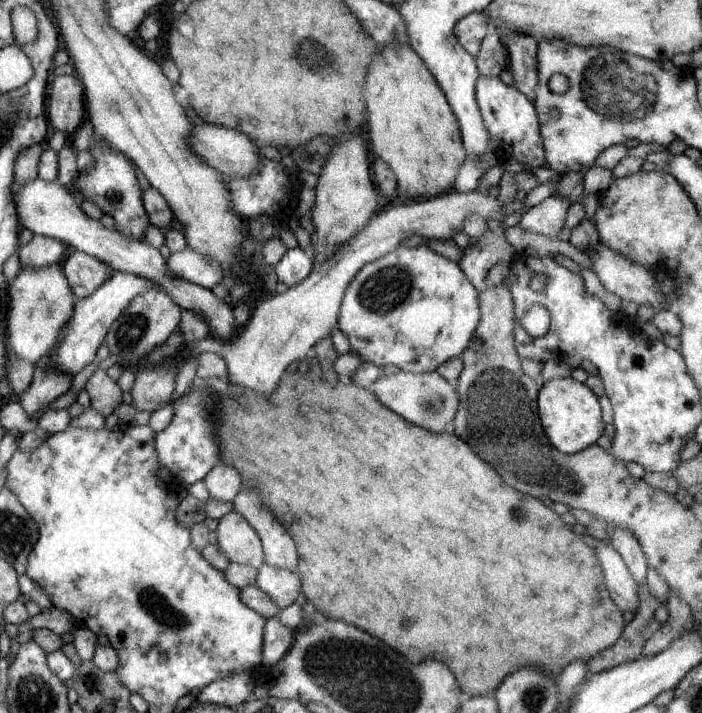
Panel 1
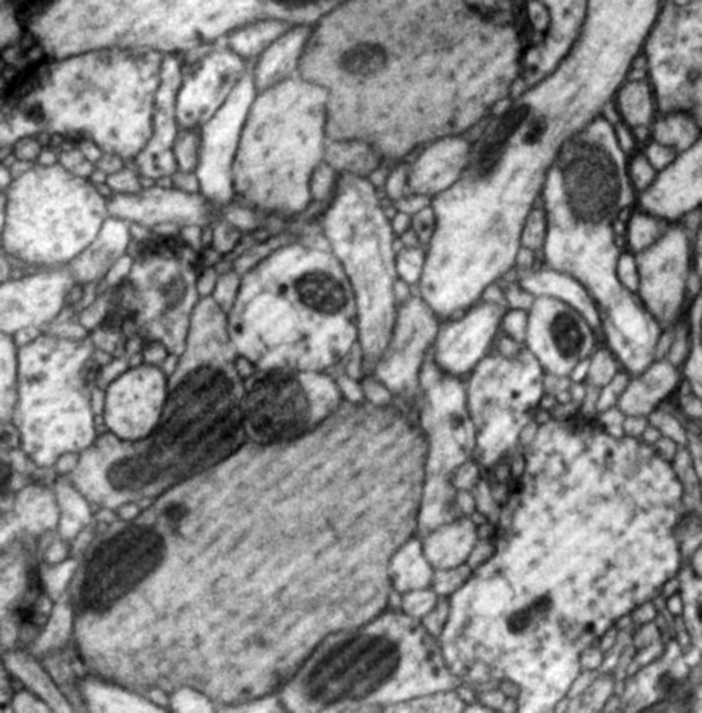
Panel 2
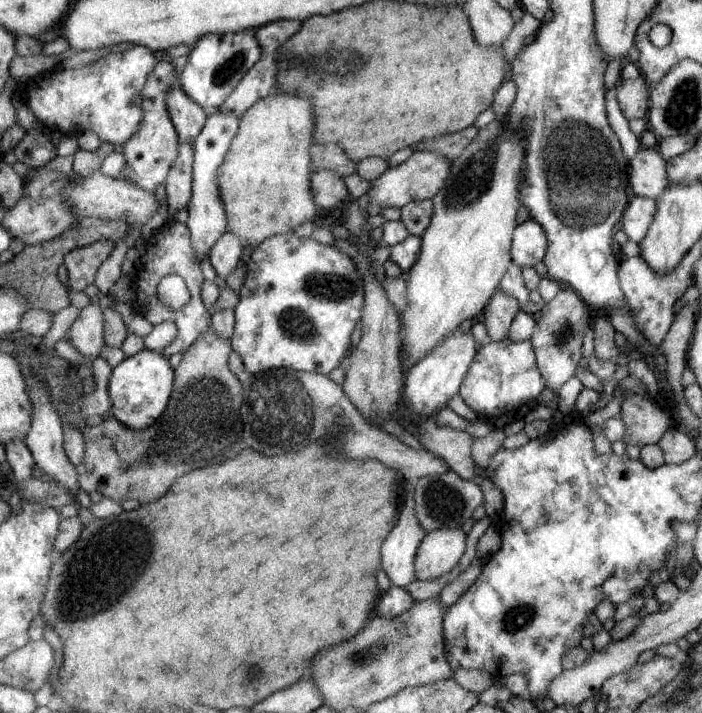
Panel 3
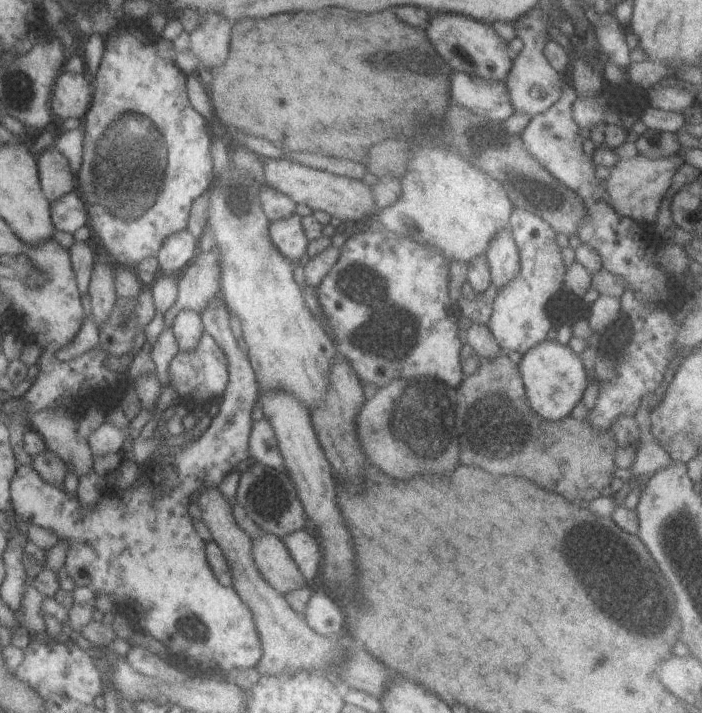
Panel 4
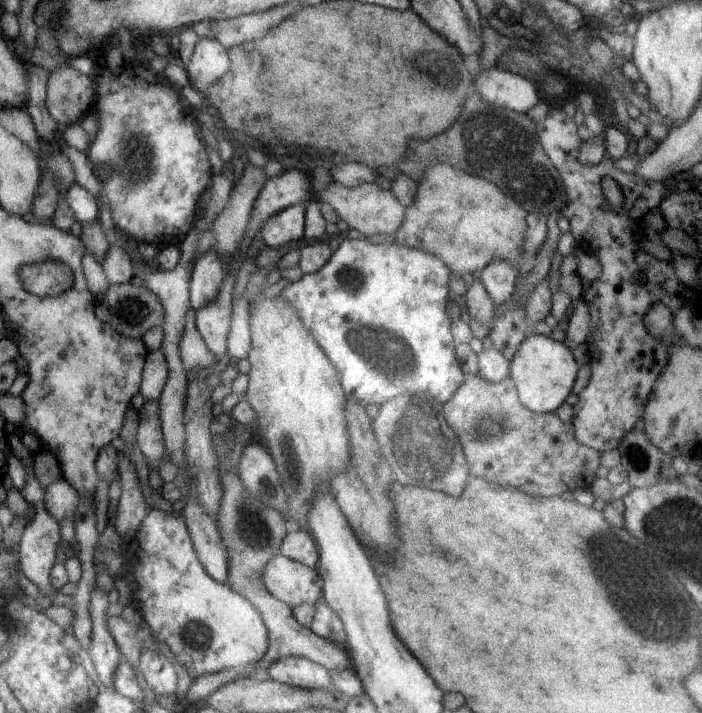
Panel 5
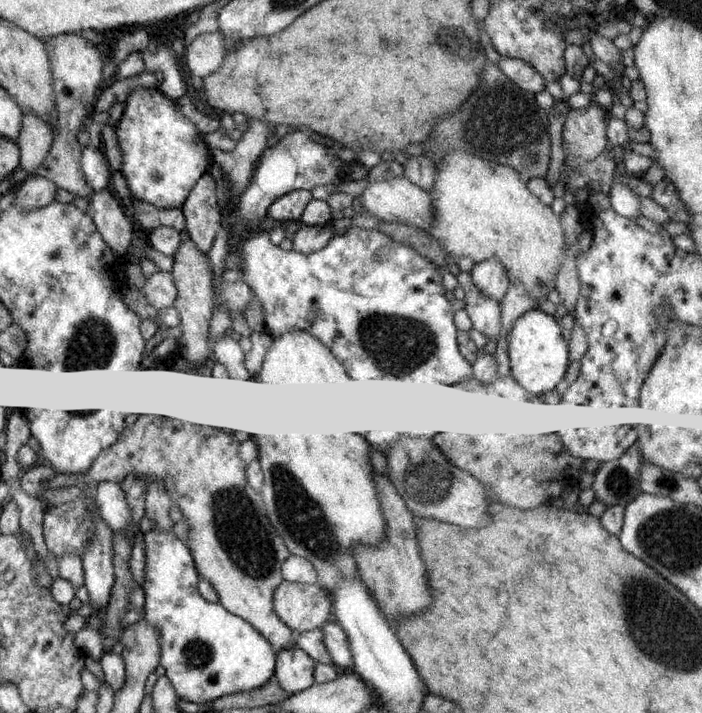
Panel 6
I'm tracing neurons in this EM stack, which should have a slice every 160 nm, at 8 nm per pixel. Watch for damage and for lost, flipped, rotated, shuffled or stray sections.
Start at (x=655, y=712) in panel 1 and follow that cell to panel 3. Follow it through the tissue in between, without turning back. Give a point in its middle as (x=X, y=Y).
(x=12, y=702)

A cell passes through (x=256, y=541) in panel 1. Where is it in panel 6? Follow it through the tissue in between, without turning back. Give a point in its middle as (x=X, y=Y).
(x=304, y=607)

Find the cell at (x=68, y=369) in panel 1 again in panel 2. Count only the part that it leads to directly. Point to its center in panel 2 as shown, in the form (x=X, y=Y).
(x=548, y=283)

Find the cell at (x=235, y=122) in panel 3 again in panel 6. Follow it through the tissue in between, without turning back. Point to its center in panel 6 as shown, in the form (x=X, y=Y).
(x=490, y=279)

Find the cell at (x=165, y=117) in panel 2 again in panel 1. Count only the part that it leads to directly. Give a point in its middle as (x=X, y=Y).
(x=522, y=50)

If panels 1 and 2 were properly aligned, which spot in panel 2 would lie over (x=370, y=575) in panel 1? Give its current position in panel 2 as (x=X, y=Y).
(x=331, y=575)

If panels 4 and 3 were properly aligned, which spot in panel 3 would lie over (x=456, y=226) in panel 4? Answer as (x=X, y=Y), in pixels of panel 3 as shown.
(x=245, y=226)

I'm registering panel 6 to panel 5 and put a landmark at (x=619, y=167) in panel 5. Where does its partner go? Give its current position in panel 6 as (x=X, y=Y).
(x=620, y=149)

